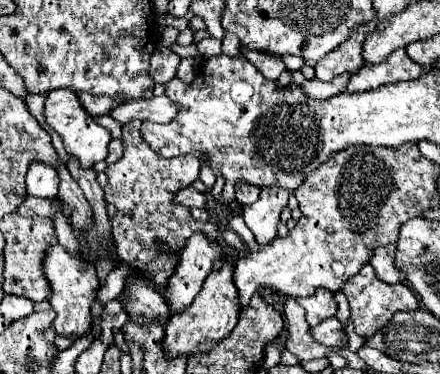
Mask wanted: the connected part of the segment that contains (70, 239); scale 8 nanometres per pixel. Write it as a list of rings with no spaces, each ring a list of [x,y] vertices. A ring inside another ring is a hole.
[[[56,213],[56,217],[52,217],[54,227],[56,227],[56,237],[58,241],[70,251],[70,253],[80,253],[80,243],[74,235],[72,225],[68,223],[68,217],[64,213]]]

